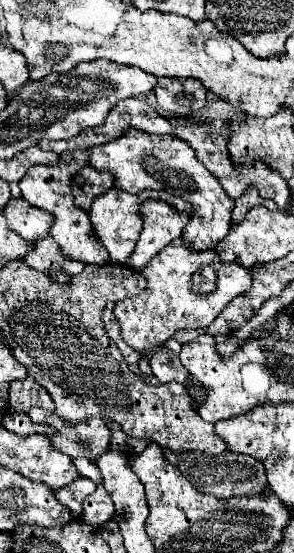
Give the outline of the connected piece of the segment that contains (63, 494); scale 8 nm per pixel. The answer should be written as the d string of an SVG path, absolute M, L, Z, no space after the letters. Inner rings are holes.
M78 478L74 480L70 486L64 486L60 490L56 490L56 498L58 502L62 502L66 508L70 508L70 512L74 516L78 516L82 512L82 502L88 494L92 494L96 490L96 484L88 478Z

